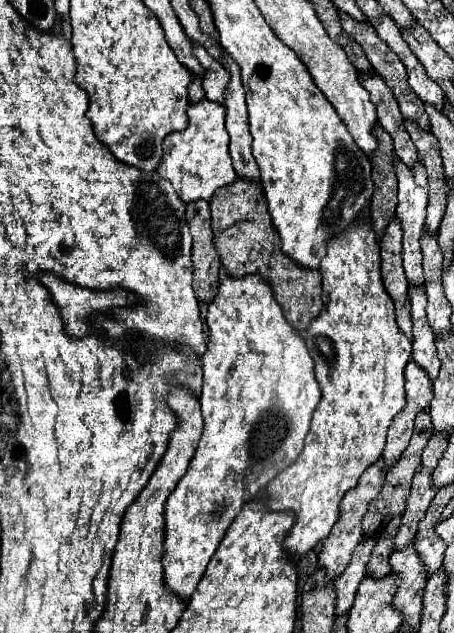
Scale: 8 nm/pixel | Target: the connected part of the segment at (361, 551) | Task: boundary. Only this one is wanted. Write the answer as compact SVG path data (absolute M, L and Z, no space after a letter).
M368 539L358 543L354 557L350 559L350 565L346 567L346 571L334 581L334 591L336 591L336 615L346 615L352 607L356 589L362 581L362 577L366 575L366 565L370 559L370 553L376 545L376 539Z

